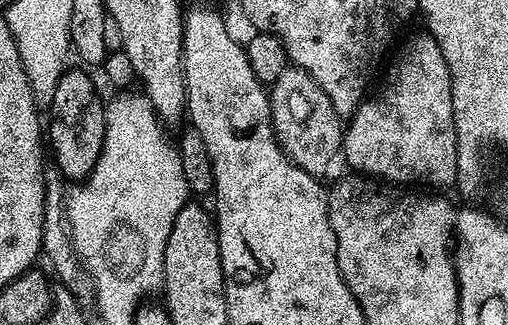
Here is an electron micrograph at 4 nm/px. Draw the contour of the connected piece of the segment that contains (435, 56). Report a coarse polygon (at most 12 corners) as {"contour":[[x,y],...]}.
{"contour":[[414,37],[344,129],[353,172],[458,180],[452,79]]}

